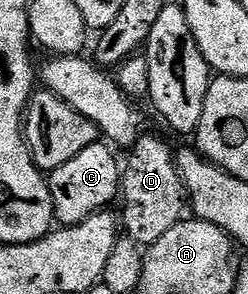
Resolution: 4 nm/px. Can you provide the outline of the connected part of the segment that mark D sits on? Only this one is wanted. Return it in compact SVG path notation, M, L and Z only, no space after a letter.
M140 136L130 146L131 158L125 161L121 173L121 202L124 205L121 225L126 236L139 247L157 243L157 239L161 239L161 235L165 235L185 213L185 190L175 166L175 153L161 138L147 136Z

